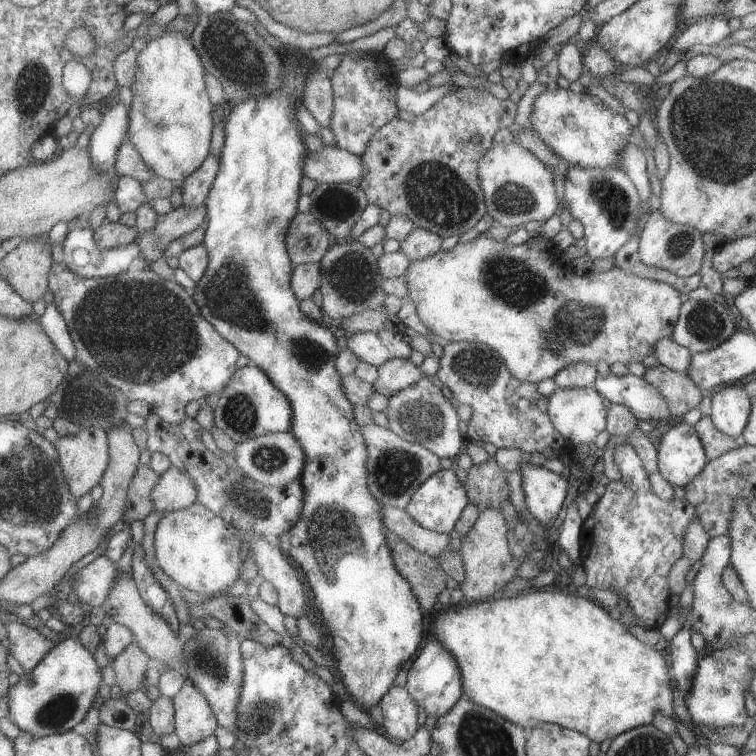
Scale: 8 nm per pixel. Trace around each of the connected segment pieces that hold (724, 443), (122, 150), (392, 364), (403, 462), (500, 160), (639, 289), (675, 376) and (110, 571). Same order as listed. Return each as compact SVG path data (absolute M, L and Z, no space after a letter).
M708 416L701 417L694 424L694 427L701 441L707 461L720 457L723 453L742 445L740 440L728 437L720 430L717 430Z
M128 138L120 144L117 151L115 172L121 176L127 175L136 178L142 183L158 176L150 166L147 166L143 155L139 154L139 150Z
M395 357L379 367L379 378L373 386L376 392L391 398L404 388L414 385L423 376L411 359Z
M374 422L361 428L369 450L367 470L372 494L383 507L406 509L421 485L441 470L441 458L427 447L401 438L390 428L379 426Z
M515 141L507 144L492 142L479 160L477 175L482 193L486 196L487 214L494 224L514 229L529 220L541 223L559 211L561 203L555 196L553 174L546 167L532 152Z
M486 231L479 233L475 238L466 242L459 242L452 249L439 251L433 256L411 261L408 273L405 278L408 282L409 294L406 300L411 300L416 306L416 311L425 324L426 328L433 334L451 341L467 341L468 343L483 343L491 347L502 359L506 369L521 382L538 383L545 378L551 378L560 368L570 365L574 362L588 362L595 365L599 360L603 360L607 365L621 363L626 365L628 362L639 362L642 356L652 354L654 344L663 337L669 337L674 322L678 319L681 300L678 293L668 284L654 281L651 279L642 279L638 276L623 272L619 267L610 268L608 271L597 273L595 271L577 276L573 273L570 265L555 264L555 248L551 250L541 250L539 242L543 242L541 234L527 239L524 243L518 245L509 245L505 241L496 241L490 237Z
M659 363L656 366L647 367L642 377L665 399L671 416L683 417L686 412L698 407L705 395L687 378L685 373L669 370Z
M105 554L91 561L75 575L72 582L78 600L91 607L101 607L118 580L119 571L117 563Z

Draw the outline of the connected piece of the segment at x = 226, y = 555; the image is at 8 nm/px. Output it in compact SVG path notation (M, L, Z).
M199 502L193 503L187 508L167 513L159 520L155 530L156 560L180 588L219 595L240 578L243 535L244 532L215 511Z

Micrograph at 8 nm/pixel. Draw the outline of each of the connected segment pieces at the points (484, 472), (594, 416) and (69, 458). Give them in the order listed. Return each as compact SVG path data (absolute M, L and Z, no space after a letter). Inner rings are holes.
M489 457L484 463L471 465L467 471L466 480L463 484L470 504L474 504L479 511L485 509L497 509L504 500L508 500L507 486L505 484L506 472Z
M556 386L546 399L546 411L553 428L573 447L588 445L605 428L607 408L603 406L604 398L591 387L564 389Z
M102 427L82 428L75 437L59 437L55 446L58 448L57 454L60 456L64 468L63 474L76 499L83 498L97 484L102 484L104 474L110 465L110 442L106 429Z

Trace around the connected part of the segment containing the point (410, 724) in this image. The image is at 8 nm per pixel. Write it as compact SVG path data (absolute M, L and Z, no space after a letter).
M394 687L382 698L383 728L394 742L412 739L418 733L419 707L406 687Z

